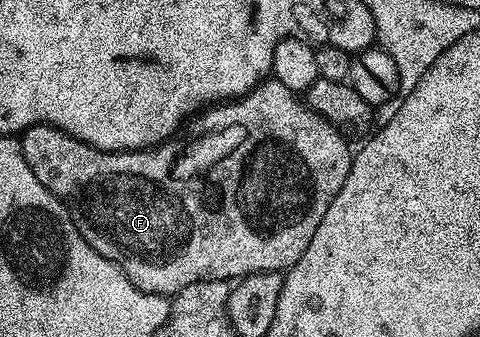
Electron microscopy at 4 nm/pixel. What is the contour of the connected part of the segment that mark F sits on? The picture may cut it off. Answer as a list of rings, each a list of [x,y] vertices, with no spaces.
[[[272,79],[262,81],[252,91],[236,100],[206,108],[200,115],[194,116],[188,125],[184,130],[185,137],[178,136],[172,143],[162,143],[154,145],[152,149],[134,149],[124,153],[105,153],[102,149],[75,140],[53,125],[32,125],[20,134],[19,140],[23,159],[27,159],[27,167],[35,171],[35,179],[39,179],[39,183],[43,183],[47,191],[54,193],[68,207],[69,217],[75,223],[79,235],[83,235],[83,239],[87,239],[87,243],[95,247],[99,255],[103,255],[108,261],[116,261],[127,275],[127,279],[131,279],[134,287],[144,293],[175,295],[183,291],[183,287],[191,287],[191,283],[232,282],[234,279],[249,277],[252,273],[281,273],[289,269],[299,259],[299,255],[307,251],[307,243],[311,243],[311,235],[315,235],[315,227],[323,223],[323,215],[327,215],[327,207],[331,207],[335,195],[339,195],[351,171],[353,153],[345,142],[348,141],[346,134],[339,132],[320,113],[309,108],[298,94],[292,93],[290,89],[283,87],[283,83]]]

